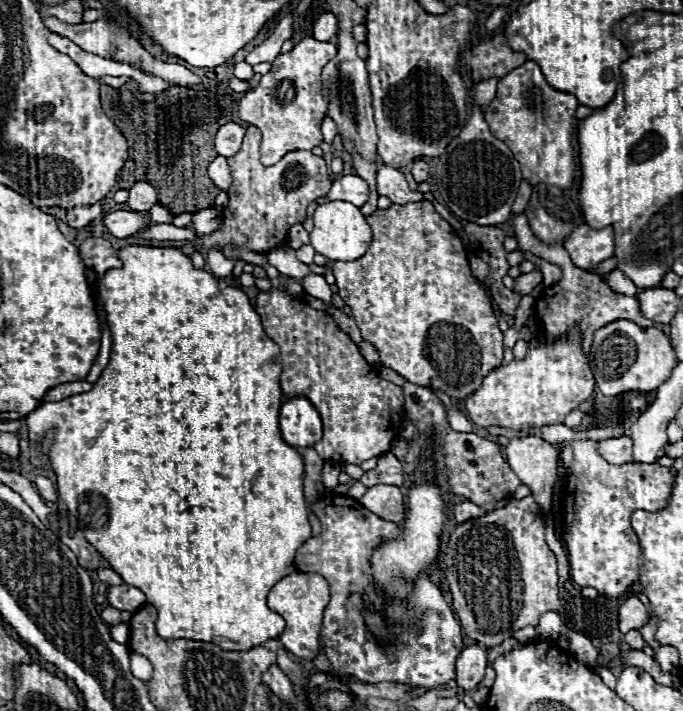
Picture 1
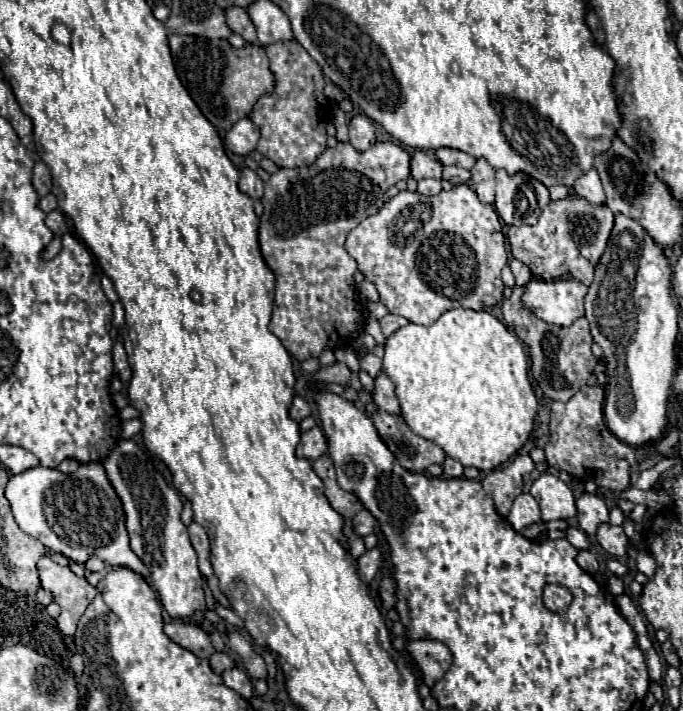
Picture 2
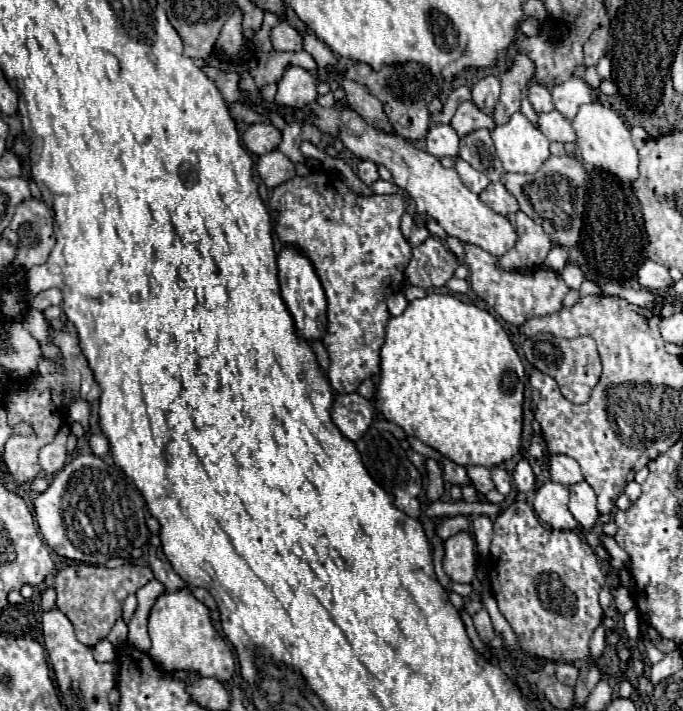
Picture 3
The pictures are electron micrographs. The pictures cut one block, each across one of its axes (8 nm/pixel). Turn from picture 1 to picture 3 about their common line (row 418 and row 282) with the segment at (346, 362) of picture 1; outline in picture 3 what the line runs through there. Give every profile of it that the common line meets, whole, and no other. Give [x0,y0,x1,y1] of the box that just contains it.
[270,172,412,394]

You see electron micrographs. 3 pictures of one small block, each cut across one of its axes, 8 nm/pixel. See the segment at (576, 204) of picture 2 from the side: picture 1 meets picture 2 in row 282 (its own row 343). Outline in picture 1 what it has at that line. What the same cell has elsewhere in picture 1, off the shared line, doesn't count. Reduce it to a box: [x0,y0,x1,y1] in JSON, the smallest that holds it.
[514,214,660,352]

